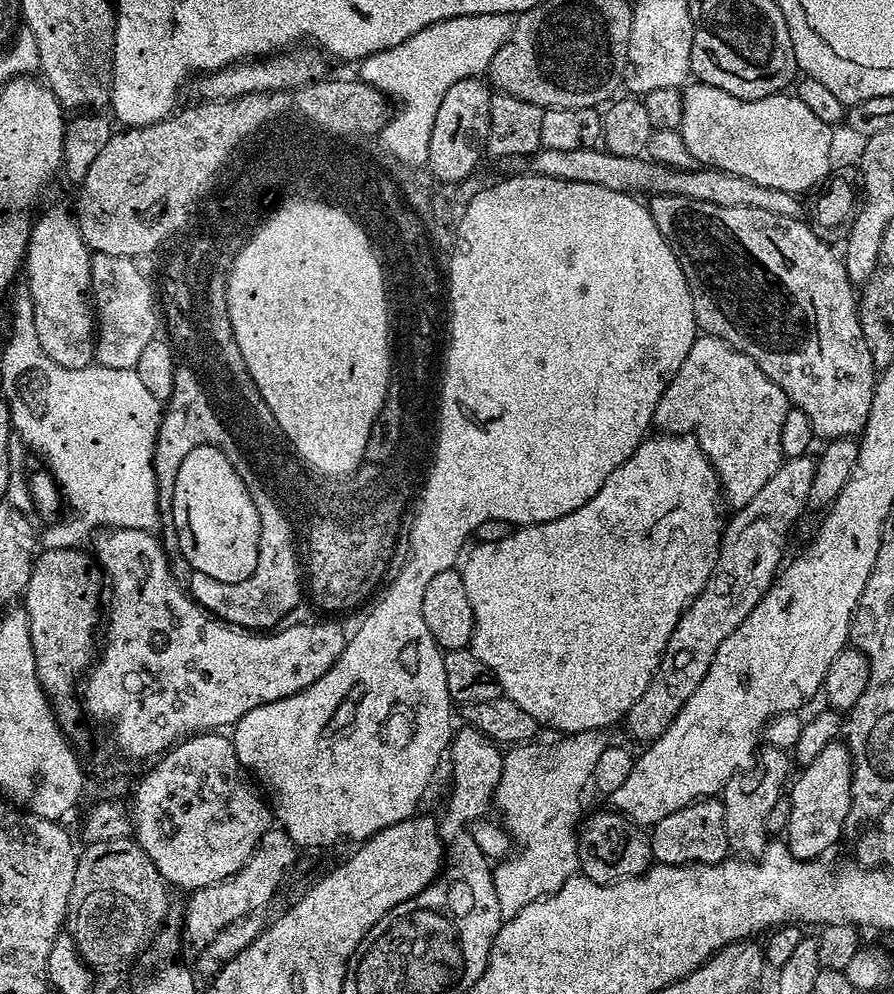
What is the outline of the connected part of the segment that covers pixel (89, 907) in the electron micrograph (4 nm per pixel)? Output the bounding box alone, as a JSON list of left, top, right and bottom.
[66,836,170,970]

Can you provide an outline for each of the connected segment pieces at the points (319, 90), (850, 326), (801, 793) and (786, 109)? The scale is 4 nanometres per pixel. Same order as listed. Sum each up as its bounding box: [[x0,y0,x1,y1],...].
[[74,78,390,256],[647,194,878,442],[786,742,852,860],[678,82,834,194]]

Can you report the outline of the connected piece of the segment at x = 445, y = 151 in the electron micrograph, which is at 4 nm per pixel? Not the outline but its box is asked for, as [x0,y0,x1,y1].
[426,79,493,185]

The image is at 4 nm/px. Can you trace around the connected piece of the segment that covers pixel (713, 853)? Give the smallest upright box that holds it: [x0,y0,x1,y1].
[651,798,729,864]

